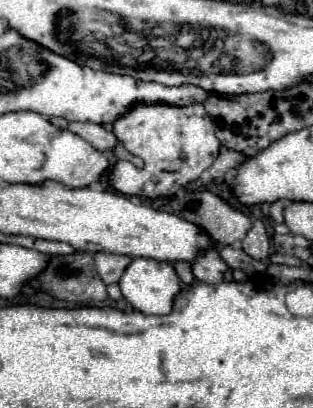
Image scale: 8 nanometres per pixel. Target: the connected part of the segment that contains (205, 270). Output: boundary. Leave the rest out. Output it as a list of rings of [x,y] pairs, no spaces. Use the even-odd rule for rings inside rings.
[[[210,246],[208,250],[200,250],[200,254],[192,260],[194,278],[200,282],[220,282],[226,268],[228,264],[220,258],[216,246]]]

